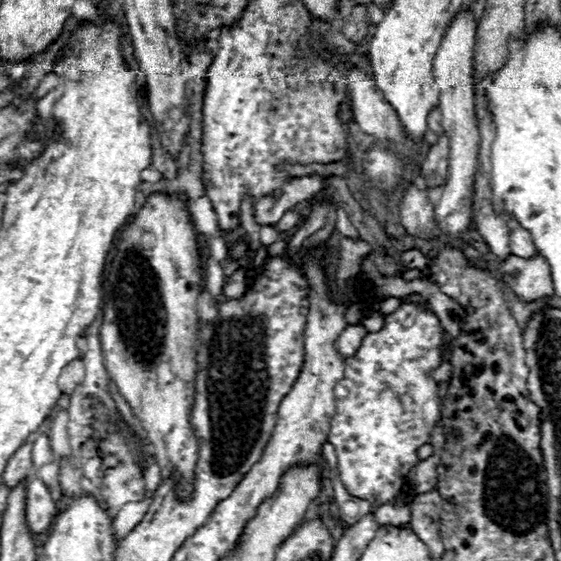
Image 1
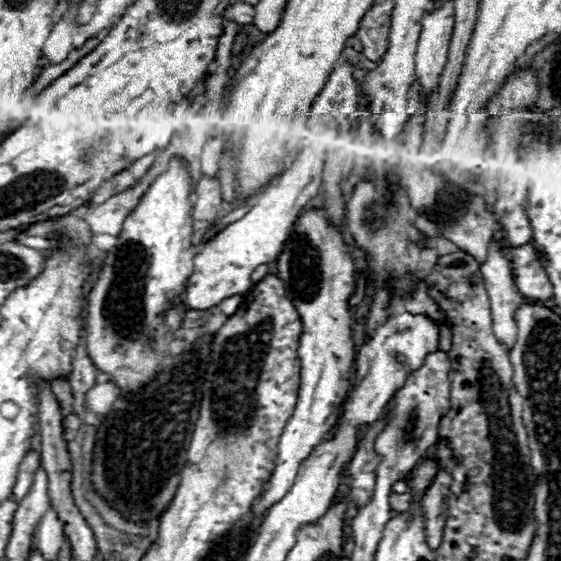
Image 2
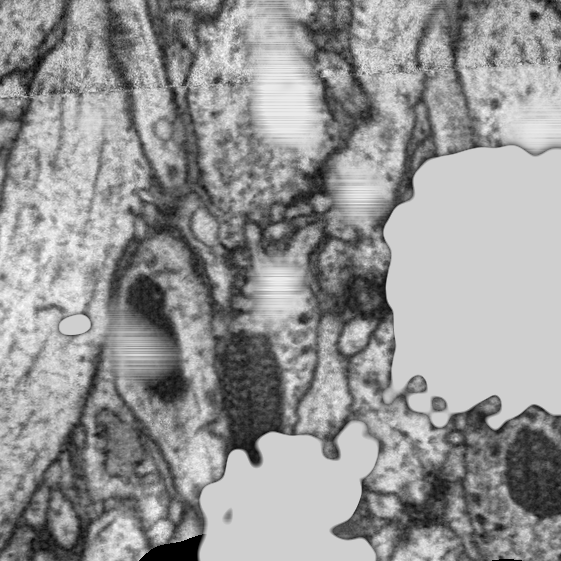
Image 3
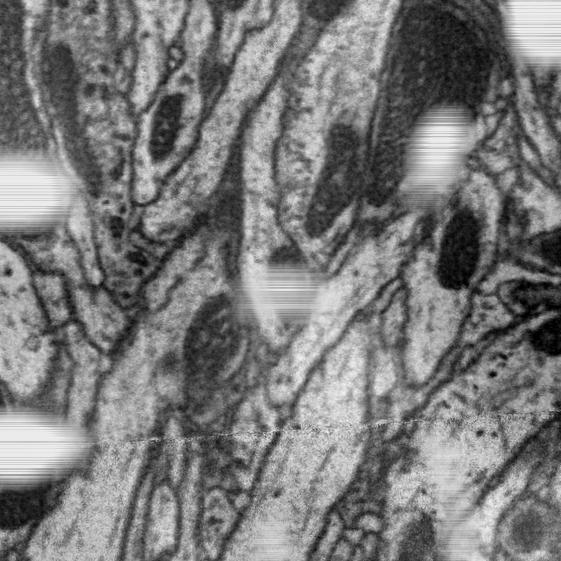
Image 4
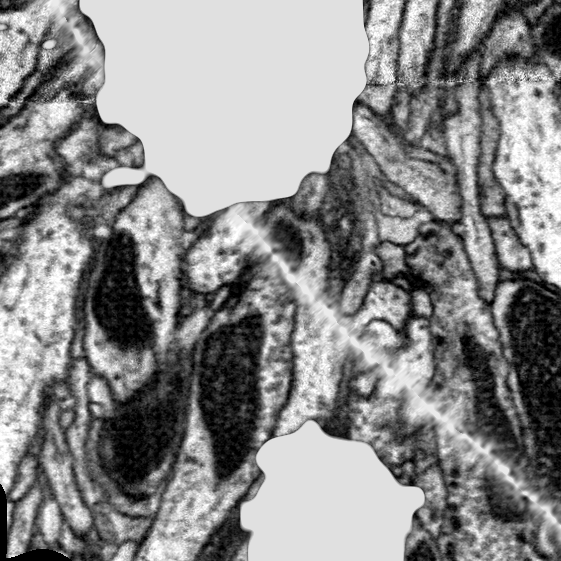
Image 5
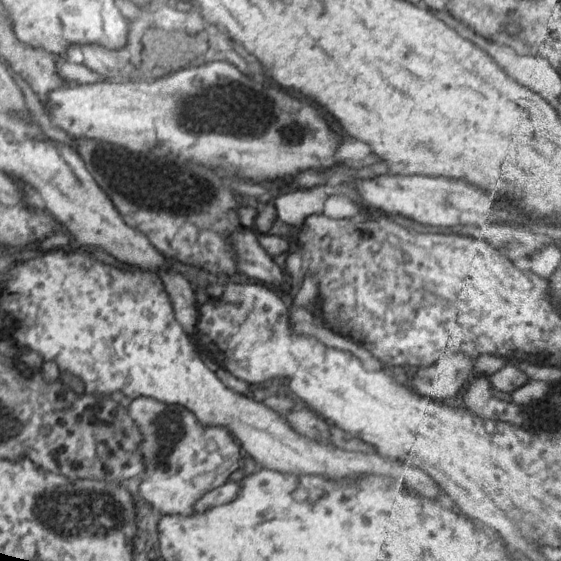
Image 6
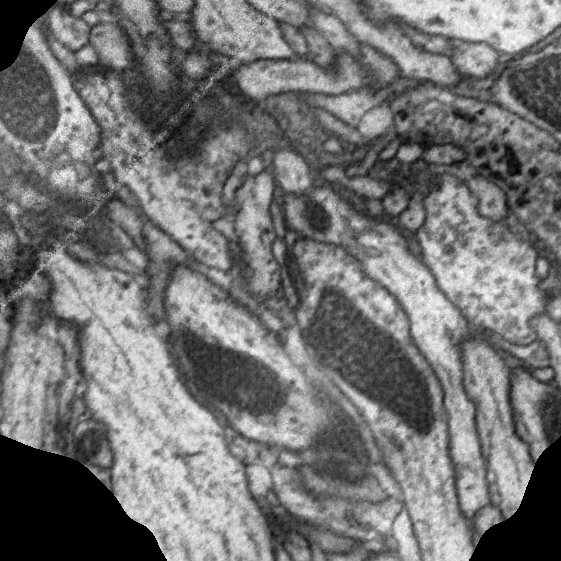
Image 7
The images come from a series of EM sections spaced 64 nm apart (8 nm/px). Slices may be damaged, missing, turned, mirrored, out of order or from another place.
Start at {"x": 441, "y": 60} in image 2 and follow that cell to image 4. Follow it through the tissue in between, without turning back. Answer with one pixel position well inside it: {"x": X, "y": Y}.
{"x": 160, "y": 534}

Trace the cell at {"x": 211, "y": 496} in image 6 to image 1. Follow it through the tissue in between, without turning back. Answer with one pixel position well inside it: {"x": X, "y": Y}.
{"x": 521, "y": 242}

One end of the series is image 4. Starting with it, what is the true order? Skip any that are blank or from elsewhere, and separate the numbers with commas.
4, 2, 5, 7, 1, 3, 6

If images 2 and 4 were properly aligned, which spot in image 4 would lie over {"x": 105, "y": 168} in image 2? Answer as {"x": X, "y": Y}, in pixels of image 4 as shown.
{"x": 492, "y": 357}

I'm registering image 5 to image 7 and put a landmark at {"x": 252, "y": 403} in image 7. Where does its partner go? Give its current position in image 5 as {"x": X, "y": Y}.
{"x": 118, "y": 348}

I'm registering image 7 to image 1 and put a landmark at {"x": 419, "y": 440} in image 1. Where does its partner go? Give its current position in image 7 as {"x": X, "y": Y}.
{"x": 531, "y": 259}

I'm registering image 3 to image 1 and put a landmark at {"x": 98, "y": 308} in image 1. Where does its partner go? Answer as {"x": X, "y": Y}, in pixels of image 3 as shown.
{"x": 106, "y": 329}

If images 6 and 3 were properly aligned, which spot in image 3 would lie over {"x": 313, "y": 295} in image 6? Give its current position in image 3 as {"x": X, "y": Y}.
{"x": 297, "y": 219}

